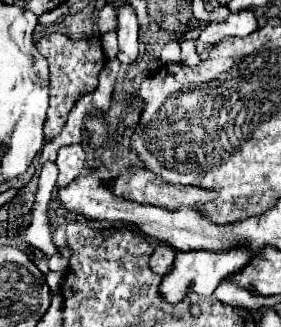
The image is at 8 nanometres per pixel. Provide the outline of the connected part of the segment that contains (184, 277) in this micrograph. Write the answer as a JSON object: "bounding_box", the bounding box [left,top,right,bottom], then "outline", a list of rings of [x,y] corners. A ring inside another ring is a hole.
{"bounding_box":[158,247,250,303],"outline":[[[238,247],[226,253],[210,253],[210,251],[188,251],[188,253],[178,253],[172,269],[162,277],[162,283],[158,287],[158,293],[162,295],[162,299],[166,299],[168,303],[180,303],[188,291],[194,291],[198,295],[212,295],[214,289],[228,279],[230,275],[236,275],[242,267],[246,267],[246,263],[250,261],[250,251]]]}

